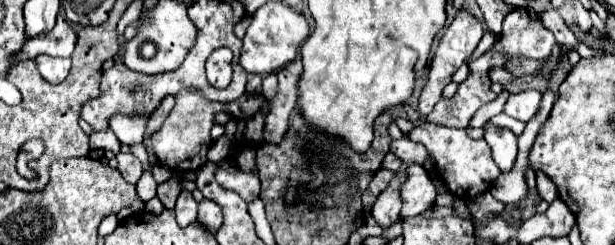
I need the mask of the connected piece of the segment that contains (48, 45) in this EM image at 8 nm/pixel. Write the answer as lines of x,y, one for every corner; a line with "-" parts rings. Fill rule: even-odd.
57,17
55,27
45,33
45,37
35,37
33,41
27,41
23,47
23,57
37,57
41,53
53,55
53,57
71,57
75,49
77,35
71,27
71,23
65,17

